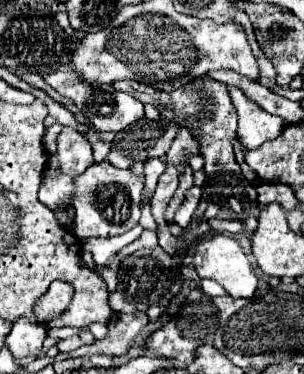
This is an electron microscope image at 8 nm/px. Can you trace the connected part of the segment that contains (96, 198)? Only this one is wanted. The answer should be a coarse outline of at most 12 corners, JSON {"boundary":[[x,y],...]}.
{"boundary":[[102,161],[74,177],[79,240],[138,223],[144,179]]}

